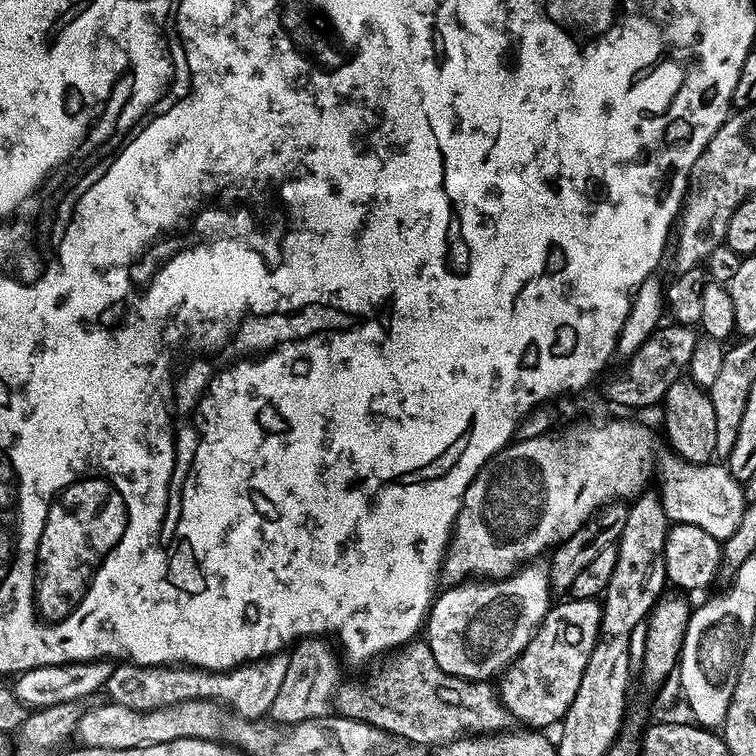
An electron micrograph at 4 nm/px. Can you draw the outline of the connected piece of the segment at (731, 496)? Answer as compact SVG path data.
M675 454L660 460L660 488L658 495L672 524L689 523L700 526L718 541L726 541L742 522L749 500L744 497L744 486L730 474L723 463L687 464Z

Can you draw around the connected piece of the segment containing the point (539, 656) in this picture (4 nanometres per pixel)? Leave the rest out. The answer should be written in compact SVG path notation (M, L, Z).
M564 598L561 602L553 603L548 609L546 618L540 628L522 650L517 660L502 673L498 680L498 695L504 704L504 709L513 716L515 721L524 726L531 726L536 730L548 730L551 724L559 725L568 712L578 694L578 686L582 683L582 674L586 674L586 664L590 662L590 654L594 654L594 646L600 637L600 623L602 622L602 604L599 599L574 600Z

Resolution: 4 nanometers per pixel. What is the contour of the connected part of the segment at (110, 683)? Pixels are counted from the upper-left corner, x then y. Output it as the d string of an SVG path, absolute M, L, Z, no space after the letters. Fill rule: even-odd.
M277 654L252 660L229 672L206 672L202 668L187 666L161 666L143 668L140 664L120 662L113 667L110 678L104 683L107 699L139 712L149 712L162 706L178 704L184 700L213 700L227 706L237 717L258 720L267 717L274 706L274 698L286 678L288 656Z

